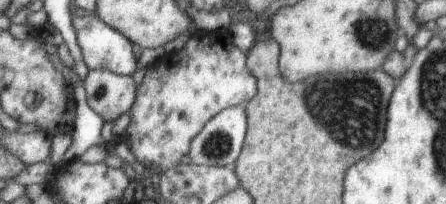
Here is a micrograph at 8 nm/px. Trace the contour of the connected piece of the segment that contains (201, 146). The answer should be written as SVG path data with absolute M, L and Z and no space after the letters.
M245 106L220 111L190 141L190 163L224 167L234 164L244 147L247 131Z

